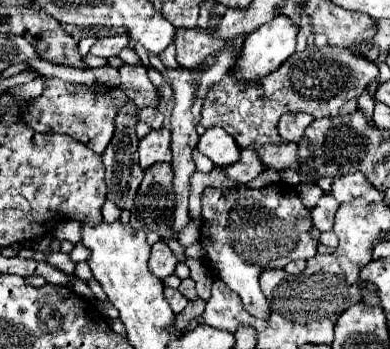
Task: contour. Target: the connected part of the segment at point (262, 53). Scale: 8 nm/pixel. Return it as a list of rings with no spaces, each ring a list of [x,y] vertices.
[[[275,17],[273,21],[269,21],[267,25],[261,25],[259,29],[255,29],[253,33],[247,35],[245,43],[243,43],[243,51],[233,67],[233,77],[235,81],[239,83],[245,83],[245,81],[261,81],[263,77],[267,77],[269,73],[273,73],[273,69],[281,67],[281,63],[295,53],[295,43],[297,43],[297,29],[295,25],[291,23],[291,19],[287,17]]]

